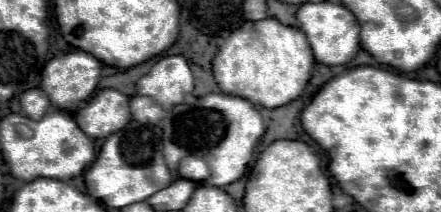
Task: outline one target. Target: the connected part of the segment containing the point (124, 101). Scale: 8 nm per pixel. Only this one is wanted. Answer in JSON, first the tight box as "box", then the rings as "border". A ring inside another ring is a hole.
{"box":[75,89,131,139],"border":[[[101,89],[75,113],[75,121],[91,139],[105,139],[131,121],[129,97],[115,89]]]}

